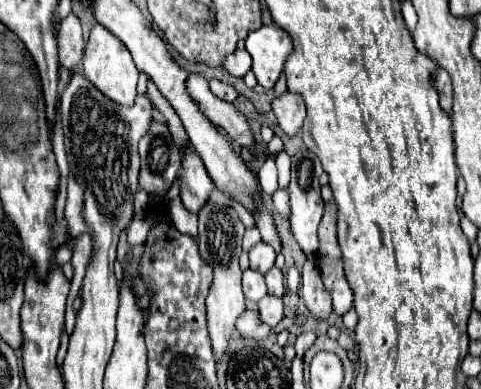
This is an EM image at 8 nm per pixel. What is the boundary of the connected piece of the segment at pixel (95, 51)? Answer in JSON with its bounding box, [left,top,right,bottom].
[83,24,139,106]

